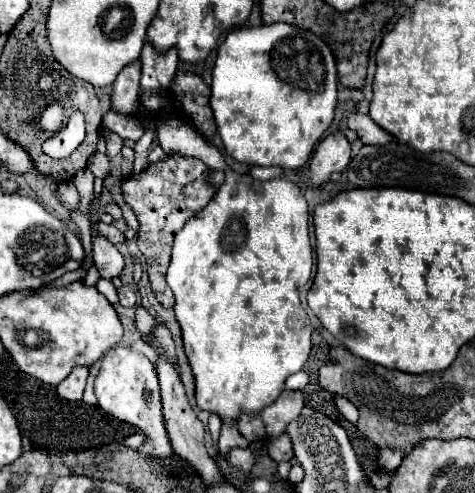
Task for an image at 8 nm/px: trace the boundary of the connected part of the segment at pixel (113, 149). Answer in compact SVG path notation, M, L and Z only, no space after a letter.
M110 133L106 142L106 155L109 159L120 153L123 147L123 140L115 133Z

